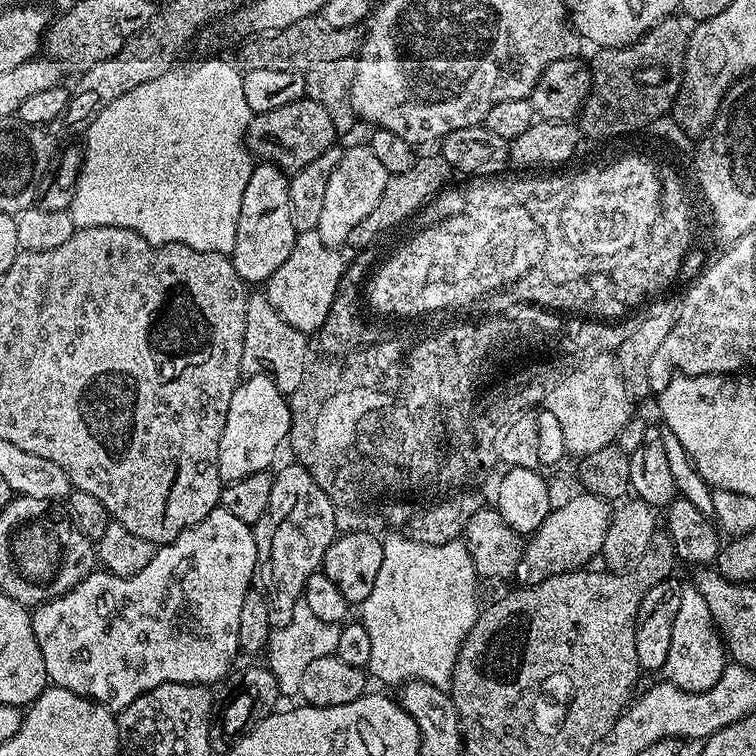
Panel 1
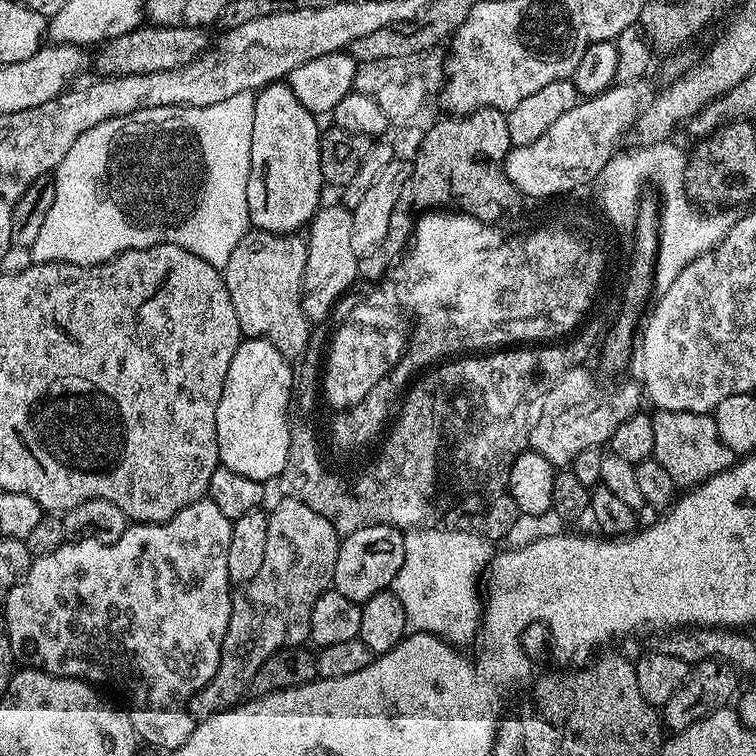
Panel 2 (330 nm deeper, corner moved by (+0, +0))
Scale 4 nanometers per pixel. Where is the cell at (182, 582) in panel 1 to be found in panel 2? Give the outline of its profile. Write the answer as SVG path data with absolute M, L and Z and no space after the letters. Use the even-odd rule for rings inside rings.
M207 498L186 506L186 510L178 510L174 518L161 524L129 523L128 529L118 538L118 542L103 544L93 540L72 540L65 542L60 548L44 557L35 558L28 565L28 572L20 582L10 590L10 594L2 601L4 616L2 622L8 631L8 641L13 661L26 668L37 668L51 676L70 676L74 680L83 680L93 686L109 684L114 691L120 692L123 707L128 713L137 737L156 748L171 750L182 746L195 730L197 721L190 714L188 703L198 690L202 690L214 678L214 670L218 670L218 662L222 654L222 642L226 638L226 626L230 626L232 613L233 585L226 570L226 550L230 546L230 530L232 521L214 506Z

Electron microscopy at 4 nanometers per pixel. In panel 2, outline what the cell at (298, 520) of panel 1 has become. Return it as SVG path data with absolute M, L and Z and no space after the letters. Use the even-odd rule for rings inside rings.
M291 498L281 499L276 509L268 512L266 526L266 558L262 558L262 567L258 574L246 585L248 600L243 600L240 594L233 595L230 626L226 626L226 638L222 642L222 654L218 662L218 670L214 670L214 678L194 698L190 698L188 709L197 721L205 720L227 708L235 708L245 699L250 682L254 674L258 674L258 666L283 648L295 648L303 645L310 637L310 610L314 602L318 602L320 595L332 588L334 578L334 562L338 562L341 535L317 514L302 502Z

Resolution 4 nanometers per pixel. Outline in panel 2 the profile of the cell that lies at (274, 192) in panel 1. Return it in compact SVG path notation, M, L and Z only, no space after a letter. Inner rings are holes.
M287 82L268 84L255 93L254 138L250 138L250 178L246 186L248 219L253 229L261 232L295 233L311 221L321 207L320 191L326 188L320 165L320 137L322 127L317 113L306 110Z

